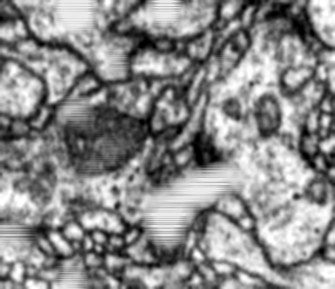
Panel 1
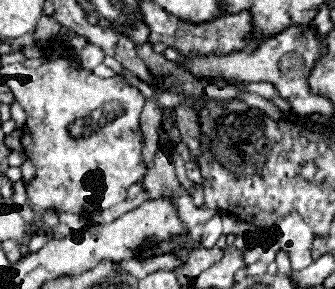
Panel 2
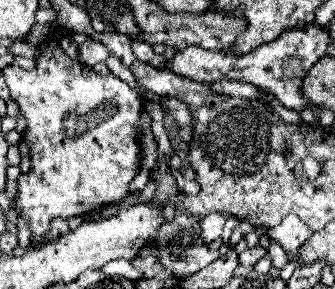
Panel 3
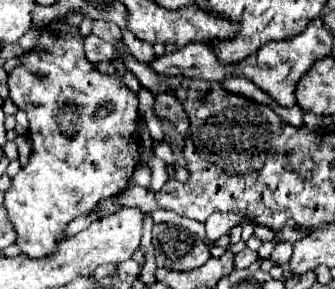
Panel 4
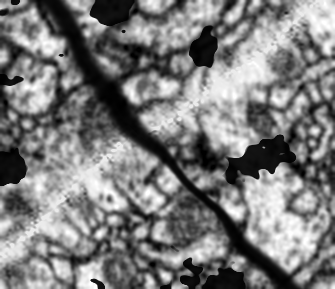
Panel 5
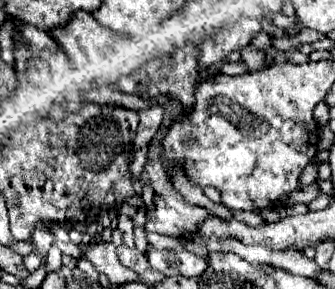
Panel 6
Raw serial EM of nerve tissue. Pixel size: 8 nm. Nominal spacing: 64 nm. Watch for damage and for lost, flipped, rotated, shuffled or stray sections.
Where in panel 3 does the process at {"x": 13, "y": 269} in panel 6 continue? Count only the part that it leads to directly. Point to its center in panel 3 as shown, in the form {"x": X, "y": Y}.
{"x": 302, "y": 279}

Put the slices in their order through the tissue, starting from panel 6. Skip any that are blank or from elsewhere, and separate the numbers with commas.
6, 2, 3, 4, 1, 5

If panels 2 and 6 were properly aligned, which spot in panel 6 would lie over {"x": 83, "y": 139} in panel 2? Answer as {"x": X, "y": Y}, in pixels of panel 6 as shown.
{"x": 257, "y": 136}

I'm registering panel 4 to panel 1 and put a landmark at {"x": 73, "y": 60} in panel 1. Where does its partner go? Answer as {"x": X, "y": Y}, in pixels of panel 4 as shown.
{"x": 261, "y": 60}

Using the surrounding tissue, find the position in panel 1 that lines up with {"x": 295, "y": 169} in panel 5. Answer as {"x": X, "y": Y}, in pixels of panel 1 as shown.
{"x": 306, "y": 159}

